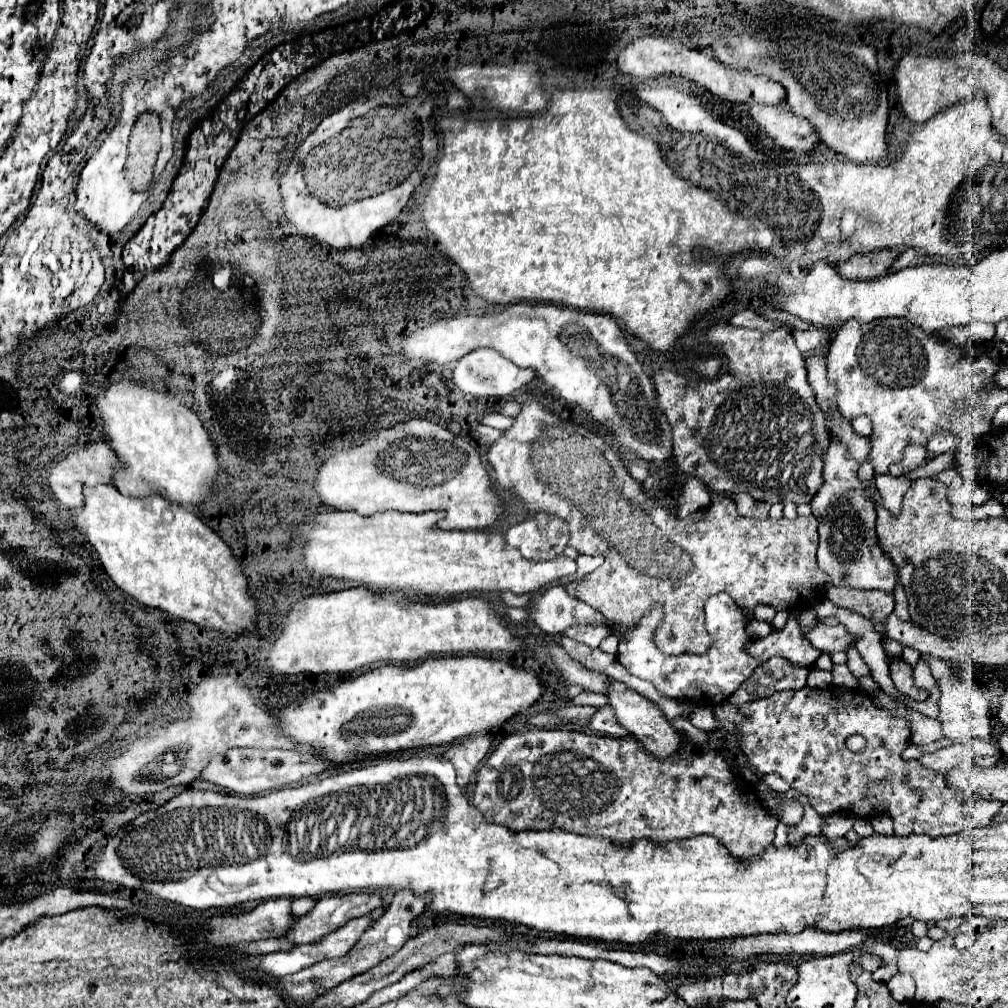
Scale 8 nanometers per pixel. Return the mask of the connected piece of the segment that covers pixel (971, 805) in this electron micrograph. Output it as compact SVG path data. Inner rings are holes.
M804 686L800 690L786 690L772 694L770 698L762 698L760 702L750 702L748 706L740 706L740 712L746 714L746 720L738 724L740 736L738 742L752 762L752 766L760 774L780 774L786 782L792 784L794 790L806 794L810 804L816 808L820 816L832 814L838 810L854 810L856 816L892 812L894 832L904 834L926 834L932 838L956 834L968 826L988 826L992 824L996 812L1000 810L1000 802L990 804L988 818L984 814L984 800L976 794L966 794L964 790L950 788L946 784L944 774L924 768L918 760L906 762L902 752L910 744L910 722L892 712L878 708L870 696L862 690L848 688L810 688ZM850 734L860 734L866 738L866 748L862 752L850 752L846 748L846 738Z

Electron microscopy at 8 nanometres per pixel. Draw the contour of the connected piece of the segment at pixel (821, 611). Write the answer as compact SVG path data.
M830 600L818 602L818 604L814 604L812 608L814 608L814 610L818 610L818 616L820 616L820 620L824 620L826 616L836 616L836 612L838 612L838 606L834 606Z

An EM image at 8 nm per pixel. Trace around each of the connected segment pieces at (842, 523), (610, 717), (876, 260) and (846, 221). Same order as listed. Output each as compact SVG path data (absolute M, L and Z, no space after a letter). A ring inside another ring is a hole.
M832 442L824 460L824 486L812 498L810 506L818 518L818 566L832 578L832 586L848 586L860 590L884 590L892 592L898 582L896 566L880 550L874 530L876 508L866 498L862 482L858 480L858 462L848 458L844 446Z
M608 706L600 708L600 710L590 718L588 730L594 732L594 734L606 734L606 736L614 736L614 738L626 738L626 736L630 736L630 732L616 722L614 710L608 708Z
M878 250L878 252L870 252L866 256L856 256L850 258L848 262L836 266L836 270L840 272L840 276L848 278L848 280L874 280L880 278L890 270L890 266L894 264L894 260L900 256L900 250Z
M844 212L844 218L842 218L842 238L844 240L852 238L854 224L856 224L856 212Z

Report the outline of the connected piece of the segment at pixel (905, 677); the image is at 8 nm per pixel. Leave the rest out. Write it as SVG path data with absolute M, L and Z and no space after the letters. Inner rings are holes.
M894 662L894 664L890 664L890 674L892 674L892 680L894 680L896 688L900 692L904 692L906 696L910 696L912 700L922 702L922 700L926 700L930 696L928 690L922 690L922 688L914 686L912 666L908 666L906 662Z

